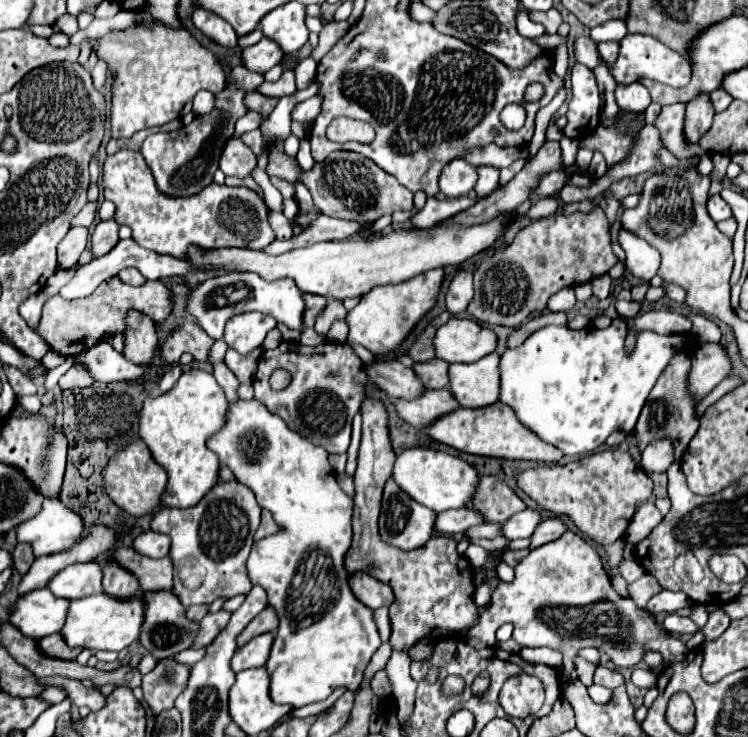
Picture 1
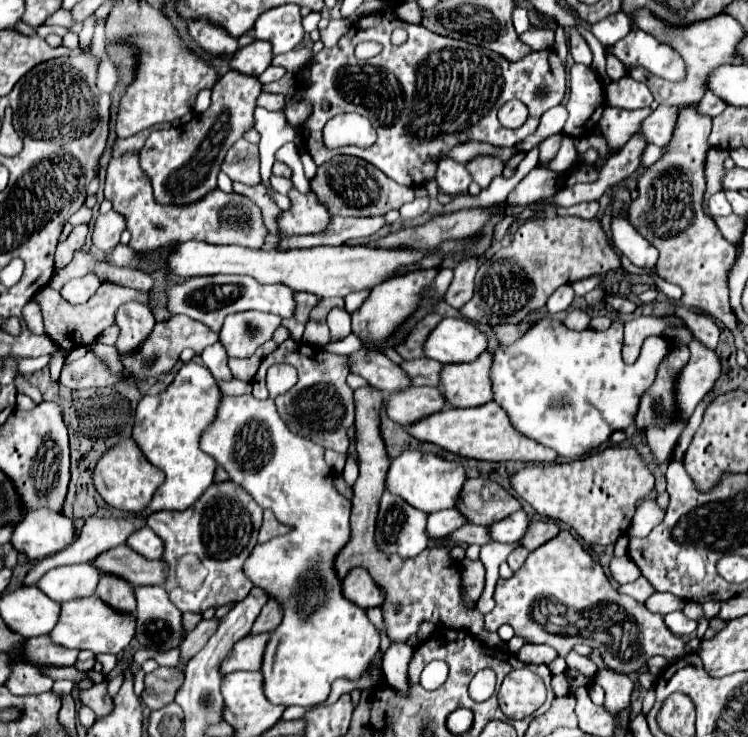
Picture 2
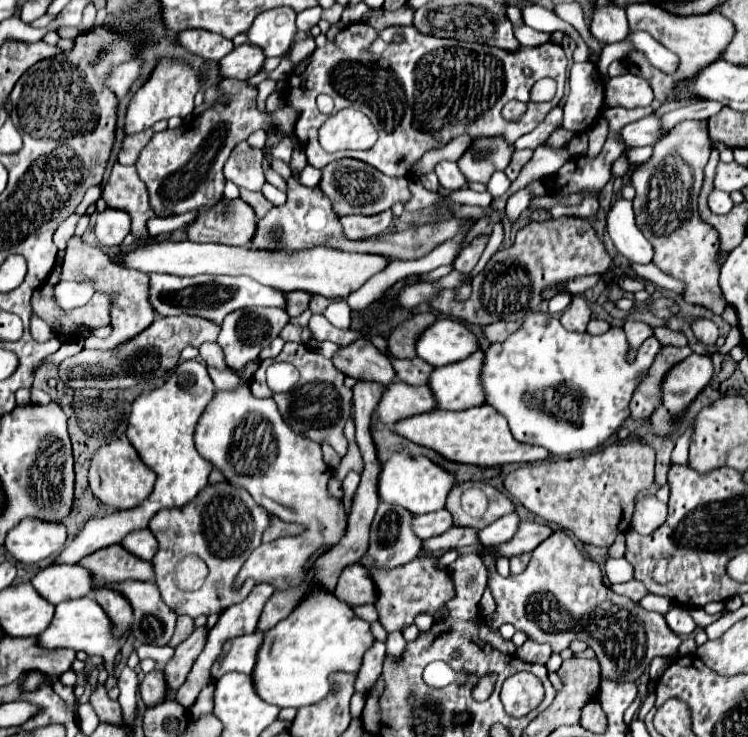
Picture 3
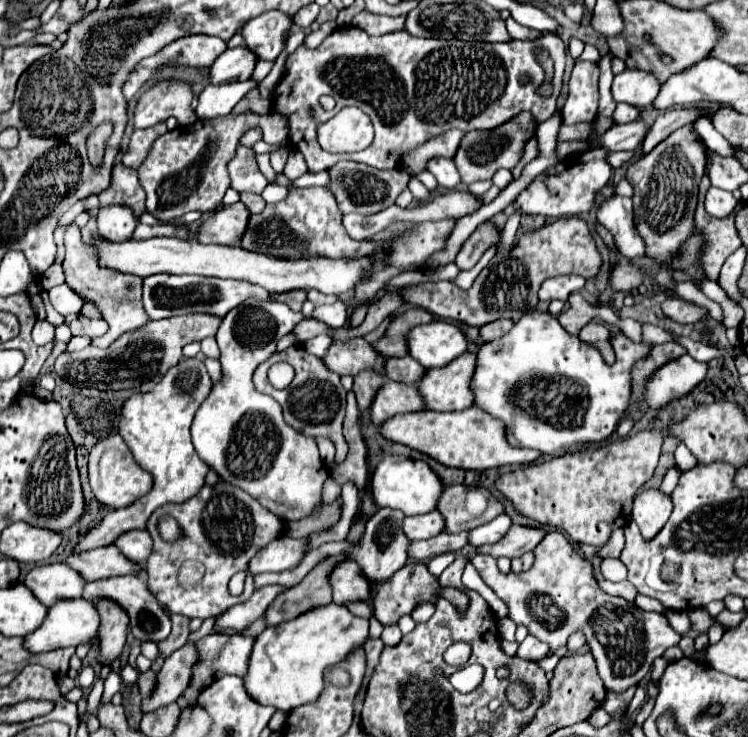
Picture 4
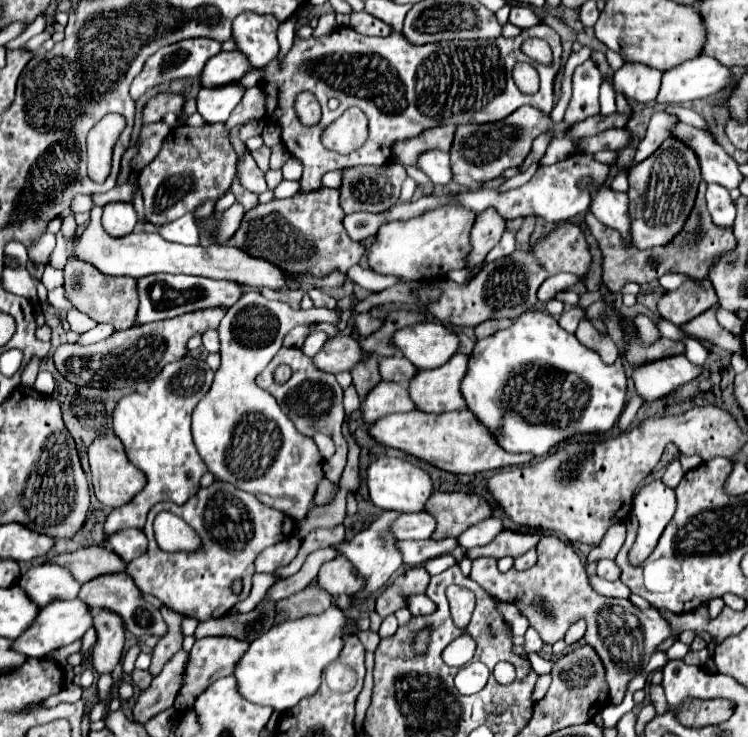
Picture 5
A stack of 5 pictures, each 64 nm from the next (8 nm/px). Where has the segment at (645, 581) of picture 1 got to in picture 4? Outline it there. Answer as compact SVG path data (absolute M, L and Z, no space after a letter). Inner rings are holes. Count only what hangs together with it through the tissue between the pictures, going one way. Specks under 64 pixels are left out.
M598 580L598 586L606 592L606 594L610 594L610 596L622 596L622 598L626 598L628 602L632 602L634 598L636 598L636 594L638 592L634 592L634 586L628 582L628 580L624 580L624 582L608 582L608 580Z

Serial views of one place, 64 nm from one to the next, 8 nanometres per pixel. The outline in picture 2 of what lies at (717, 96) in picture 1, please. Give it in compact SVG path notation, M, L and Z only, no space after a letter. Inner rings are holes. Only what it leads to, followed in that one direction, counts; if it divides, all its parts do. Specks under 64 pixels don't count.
M706 92L704 98L698 102L698 110L700 110L702 114L710 116L710 118L718 116L724 108L726 108L726 104L722 104L722 102L712 94L712 92Z

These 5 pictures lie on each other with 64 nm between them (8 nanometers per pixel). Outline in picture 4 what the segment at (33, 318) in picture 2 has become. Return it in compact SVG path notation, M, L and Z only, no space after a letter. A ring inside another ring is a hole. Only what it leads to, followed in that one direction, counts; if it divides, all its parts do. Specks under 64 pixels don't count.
M38 320L34 330L32 330L32 338L36 344L46 344L46 342L52 342L54 338L54 326L50 322L44 322L44 320Z

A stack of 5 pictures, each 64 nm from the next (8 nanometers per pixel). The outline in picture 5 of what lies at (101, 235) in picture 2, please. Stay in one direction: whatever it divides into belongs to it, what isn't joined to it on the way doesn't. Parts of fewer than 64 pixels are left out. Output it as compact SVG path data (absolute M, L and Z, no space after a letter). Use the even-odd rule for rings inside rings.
M110 202L104 206L102 226L110 236L126 236L138 224L138 214L130 202Z

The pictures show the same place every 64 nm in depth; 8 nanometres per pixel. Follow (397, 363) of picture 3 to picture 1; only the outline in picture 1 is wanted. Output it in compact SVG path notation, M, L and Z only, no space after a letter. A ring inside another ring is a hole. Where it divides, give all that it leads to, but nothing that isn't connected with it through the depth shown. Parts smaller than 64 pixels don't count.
M428 360L428 362L416 362L412 366L414 374L420 378L424 388L446 388L448 386L448 366L444 360Z

